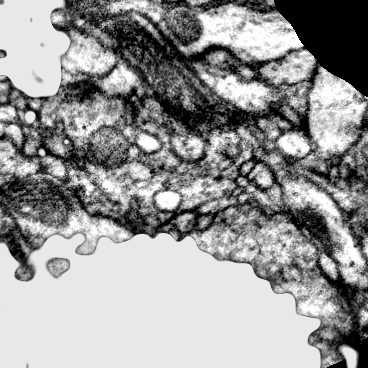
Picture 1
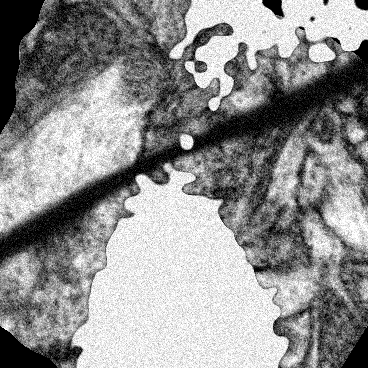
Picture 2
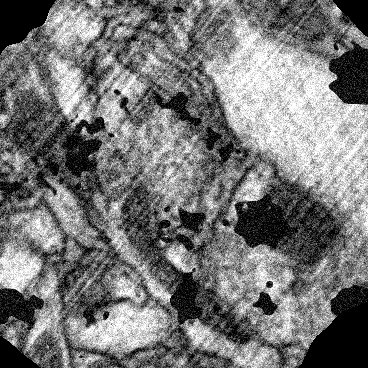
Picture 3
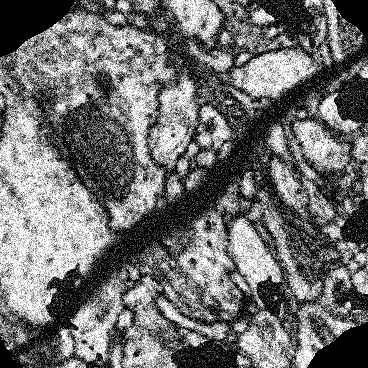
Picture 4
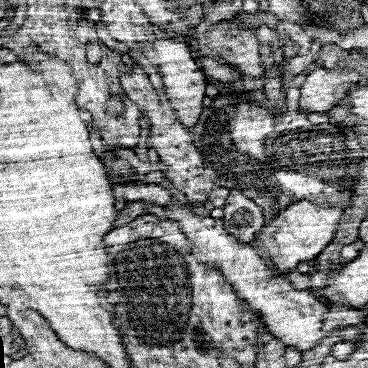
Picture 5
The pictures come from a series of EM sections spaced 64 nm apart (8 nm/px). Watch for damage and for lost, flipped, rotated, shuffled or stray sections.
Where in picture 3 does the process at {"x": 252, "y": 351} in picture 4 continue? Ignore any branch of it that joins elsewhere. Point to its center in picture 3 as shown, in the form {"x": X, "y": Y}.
{"x": 67, "y": 24}

